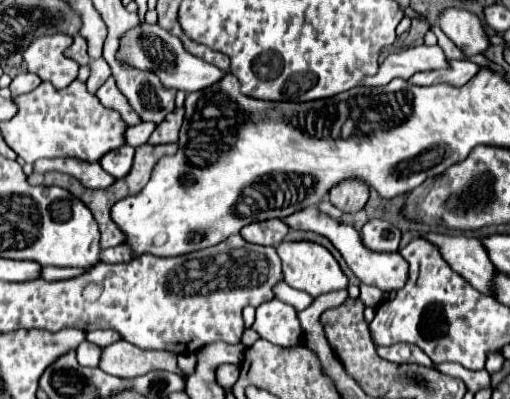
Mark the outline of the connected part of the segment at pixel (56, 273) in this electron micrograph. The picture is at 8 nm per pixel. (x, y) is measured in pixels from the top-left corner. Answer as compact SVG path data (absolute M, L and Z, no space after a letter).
M42 268L42 278L46 280L64 280L84 274L84 268Z

